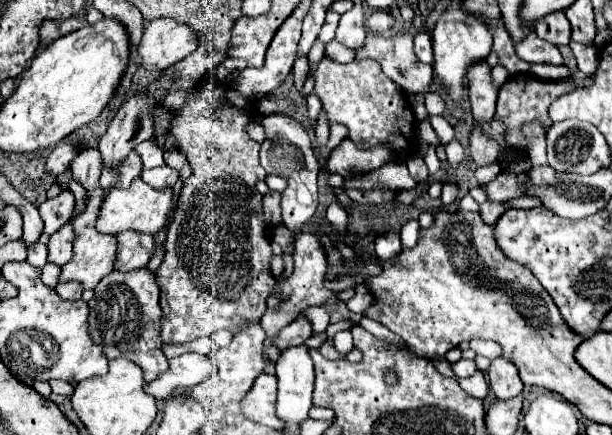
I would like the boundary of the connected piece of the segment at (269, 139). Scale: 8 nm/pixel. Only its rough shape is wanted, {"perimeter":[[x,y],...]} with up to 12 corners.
{"perimeter":[[264,116],[260,162],[282,176],[292,234],[318,206],[320,164],[304,126]]}

